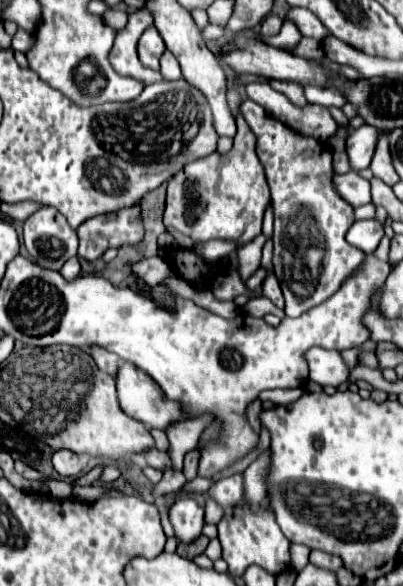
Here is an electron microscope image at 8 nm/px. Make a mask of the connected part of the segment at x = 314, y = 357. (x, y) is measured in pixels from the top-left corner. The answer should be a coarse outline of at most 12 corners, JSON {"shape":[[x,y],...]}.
{"shape":[[312,348],[310,380],[340,386],[348,366],[334,350]]}

